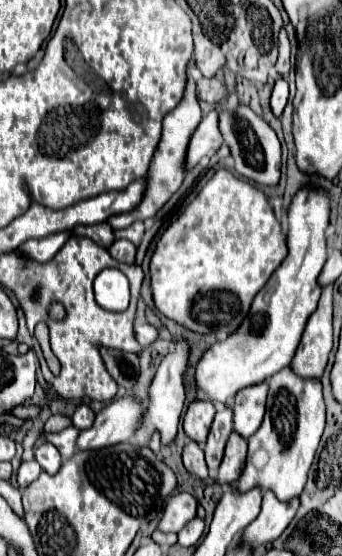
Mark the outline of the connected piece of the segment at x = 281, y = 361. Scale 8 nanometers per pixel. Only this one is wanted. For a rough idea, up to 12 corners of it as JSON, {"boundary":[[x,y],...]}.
{"boundary":[[326,235],[288,257],[246,321],[214,343],[196,385],[214,403],[292,361],[322,293]]}

